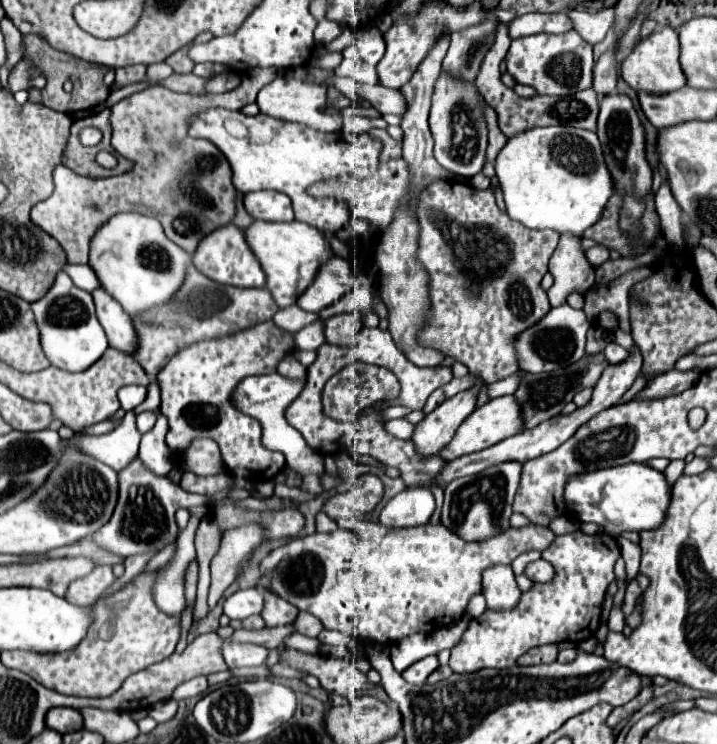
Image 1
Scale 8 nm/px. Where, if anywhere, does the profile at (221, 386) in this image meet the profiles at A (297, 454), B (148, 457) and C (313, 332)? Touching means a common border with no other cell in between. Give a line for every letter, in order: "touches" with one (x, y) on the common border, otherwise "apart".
A: touches (255, 417)
B: touches (166, 432)
C: touches (293, 341)

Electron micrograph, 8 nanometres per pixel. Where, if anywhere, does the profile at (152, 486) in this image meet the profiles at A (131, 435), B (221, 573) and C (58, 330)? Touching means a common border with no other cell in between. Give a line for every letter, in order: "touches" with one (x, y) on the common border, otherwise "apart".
A: touches (127, 465)
B: apart
C: apart

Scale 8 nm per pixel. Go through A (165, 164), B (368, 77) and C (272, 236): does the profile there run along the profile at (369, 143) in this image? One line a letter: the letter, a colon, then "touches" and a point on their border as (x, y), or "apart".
A: touches (214, 142)
B: apart
C: touches (310, 225)

